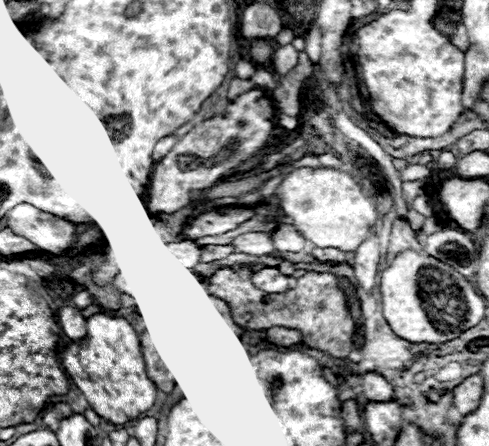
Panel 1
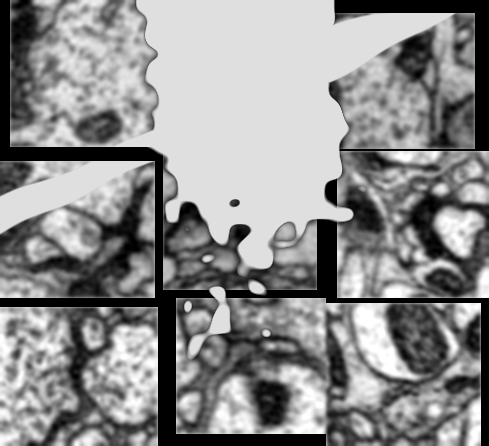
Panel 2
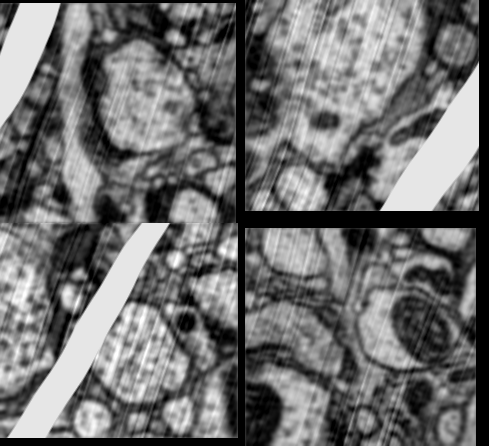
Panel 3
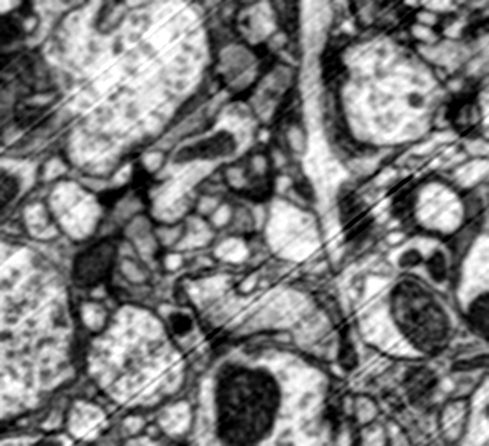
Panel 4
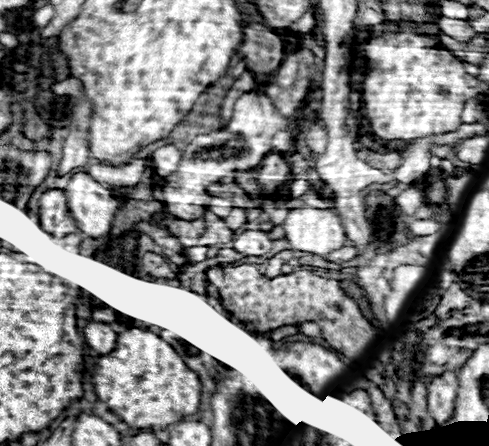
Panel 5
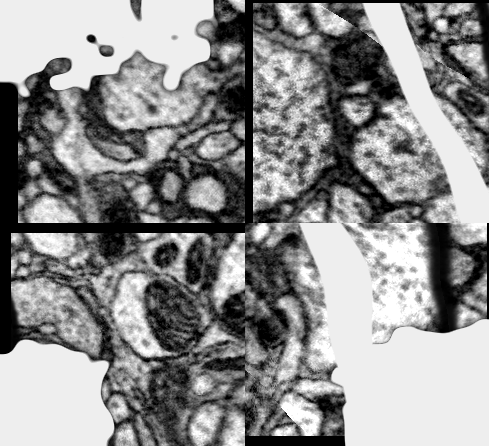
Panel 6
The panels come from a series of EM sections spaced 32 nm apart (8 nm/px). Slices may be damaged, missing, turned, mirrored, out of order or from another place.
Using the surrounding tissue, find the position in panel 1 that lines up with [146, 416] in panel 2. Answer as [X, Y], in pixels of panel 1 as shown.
[125, 417]

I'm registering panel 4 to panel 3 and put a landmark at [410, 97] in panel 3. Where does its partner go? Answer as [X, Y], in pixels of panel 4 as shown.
[191, 118]

